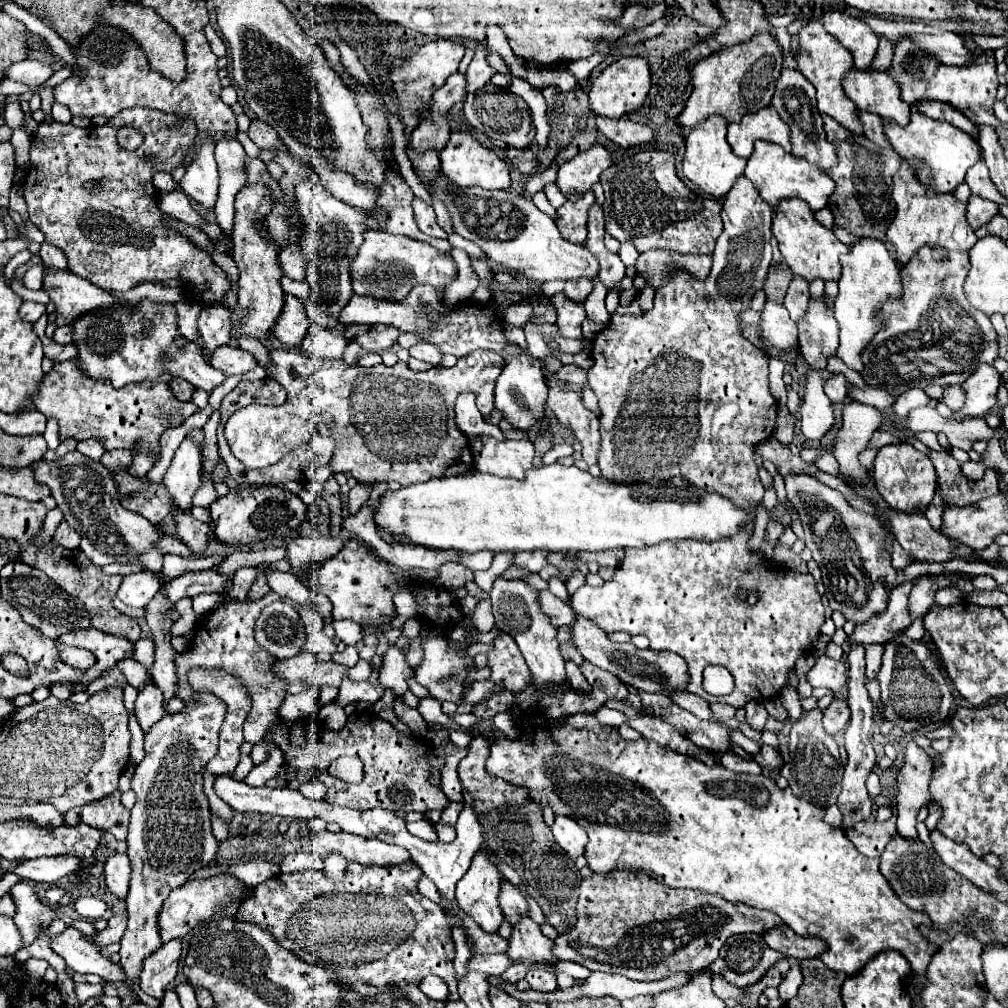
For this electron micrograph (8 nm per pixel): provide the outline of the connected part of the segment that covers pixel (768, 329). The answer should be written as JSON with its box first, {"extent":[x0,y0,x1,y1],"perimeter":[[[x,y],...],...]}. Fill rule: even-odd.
{"extent":[760,300,798,350],"perimeter":[[[766,300],[760,332],[762,332],[762,338],[766,340],[766,344],[770,344],[774,348],[788,350],[788,348],[798,346],[798,326],[794,320],[790,320],[784,304]]]}

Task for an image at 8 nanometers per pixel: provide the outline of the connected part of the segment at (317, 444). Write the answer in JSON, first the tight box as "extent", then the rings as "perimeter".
{"extent":[218,424,334,484],"perimeter":[[[224,424],[218,426],[220,458],[224,460],[224,464],[228,466],[230,476],[232,476],[238,484],[286,484],[286,482],[290,482],[290,480],[298,480],[300,484],[306,484],[306,482],[314,476],[316,468],[330,464],[332,454],[334,454],[334,442],[332,442],[332,438],[324,438],[324,436],[320,436],[320,434],[312,434],[312,440],[310,440],[310,442],[296,446],[296,448],[294,448],[292,452],[288,452],[278,464],[272,464],[272,466],[262,468],[262,470],[250,470],[250,468],[246,468],[240,460],[234,458],[234,454],[230,452],[230,446],[228,446],[228,442],[226,442],[226,438],[224,438],[222,432],[224,432]]]}

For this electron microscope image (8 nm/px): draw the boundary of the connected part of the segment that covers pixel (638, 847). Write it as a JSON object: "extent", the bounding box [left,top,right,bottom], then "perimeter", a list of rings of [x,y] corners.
{"extent":[486,714,938,1000],"perimeter":[[[576,714],[576,716],[570,716],[568,720],[564,720],[562,724],[556,724],[550,728],[548,734],[542,734],[542,736],[528,736],[528,734],[522,734],[520,738],[516,740],[510,740],[506,738],[504,734],[498,734],[498,738],[488,738],[490,742],[490,756],[486,760],[486,770],[492,774],[492,776],[498,776],[514,786],[524,786],[528,788],[528,796],[532,802],[536,802],[540,806],[540,810],[544,810],[546,806],[550,806],[554,810],[556,816],[564,814],[564,816],[570,816],[574,818],[588,834],[590,842],[586,844],[586,860],[588,860],[588,868],[592,872],[612,872],[612,870],[644,870],[648,874],[652,874],[656,880],[660,880],[662,884],[668,884],[672,888],[694,888],[694,890],[702,890],[702,892],[710,892],[710,894],[720,894],[722,898],[730,900],[730,902],[744,902],[744,904],[750,904],[750,906],[756,906],[756,908],[762,908],[762,910],[772,910],[776,912],[796,934],[800,936],[818,936],[822,938],[826,944],[828,944],[828,952],[824,952],[820,956],[820,960],[836,970],[836,972],[846,972],[848,976],[854,976],[858,974],[858,970],[868,962],[872,960],[876,954],[880,954],[882,950],[898,950],[912,966],[912,984],[910,984],[910,994],[914,996],[914,1000],[918,1000],[920,996],[920,988],[924,984],[924,972],[926,972],[926,966],[930,964],[934,952],[938,950],[936,944],[928,942],[918,926],[922,924],[930,924],[930,918],[922,912],[914,912],[914,910],[908,910],[908,906],[904,906],[900,902],[900,898],[896,898],[896,894],[892,892],[890,884],[886,882],[886,878],[880,874],[878,870],[878,860],[872,860],[872,858],[866,858],[864,854],[860,854],[856,850],[856,846],[846,838],[844,830],[842,828],[834,828],[830,824],[826,824],[822,820],[824,816],[824,810],[812,806],[810,802],[802,800],[802,798],[796,798],[792,794],[790,788],[786,790],[780,790],[776,786],[776,782],[764,774],[760,776],[754,776],[754,774],[736,774],[736,772],[730,772],[722,766],[706,766],[704,762],[700,760],[692,760],[684,754],[678,754],[674,750],[668,750],[656,742],[642,742],[642,740],[624,740],[618,732],[618,728],[612,728],[612,726],[602,726],[594,714]]]}

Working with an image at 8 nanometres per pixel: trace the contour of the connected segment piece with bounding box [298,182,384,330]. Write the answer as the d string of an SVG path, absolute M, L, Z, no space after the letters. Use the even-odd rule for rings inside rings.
M304 182L298 184L298 202L300 212L306 222L306 258L308 258L308 272L306 280L310 284L310 298L304 302L310 324L320 328L334 328L338 324L340 310L352 298L352 282L350 282L350 262L356 256L358 246L362 244L362 232L380 230L384 226L384 210L377 206L374 214L366 220L366 214L336 200L330 196L320 184Z

